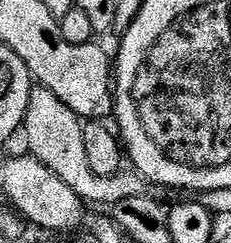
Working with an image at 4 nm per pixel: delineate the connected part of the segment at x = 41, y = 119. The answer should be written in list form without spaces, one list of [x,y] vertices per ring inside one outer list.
[[[34,85],[31,89],[31,101],[27,105],[27,113],[23,124],[23,136],[29,142],[28,154],[38,159],[55,177],[60,177],[69,188],[75,189],[75,193],[86,204],[106,203],[112,205],[119,201],[127,201],[127,197],[139,197],[146,194],[147,183],[136,171],[132,169],[122,170],[115,177],[99,177],[97,173],[91,173],[91,164],[87,162],[87,152],[83,146],[83,120],[51,89]]]

